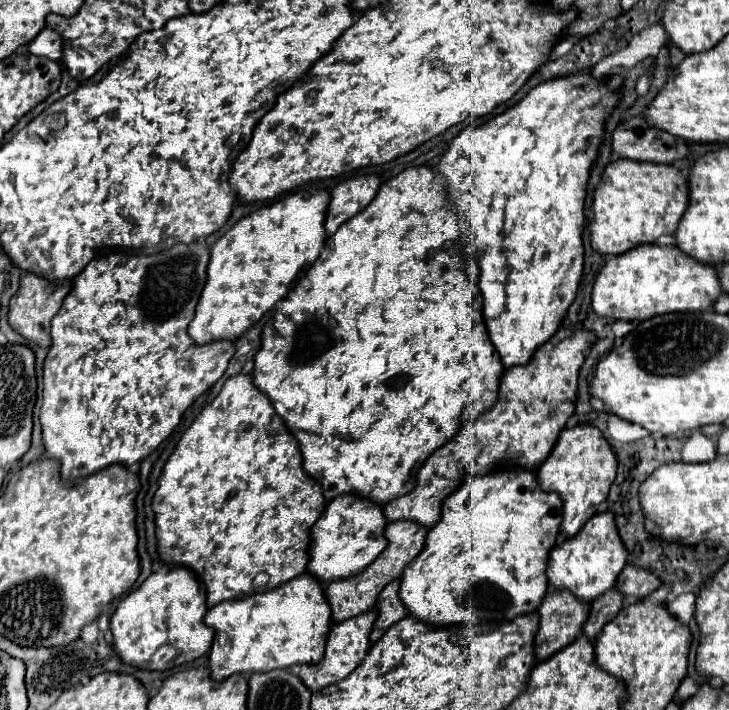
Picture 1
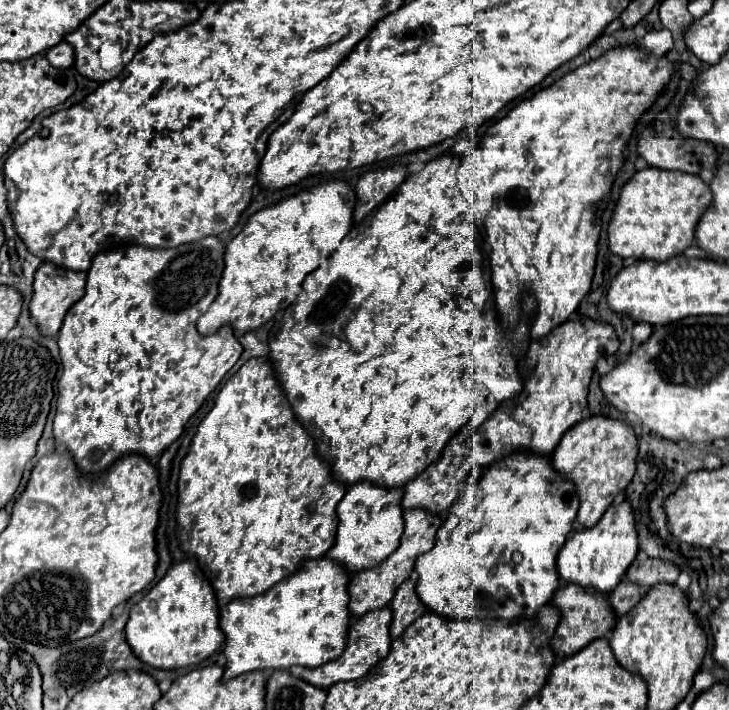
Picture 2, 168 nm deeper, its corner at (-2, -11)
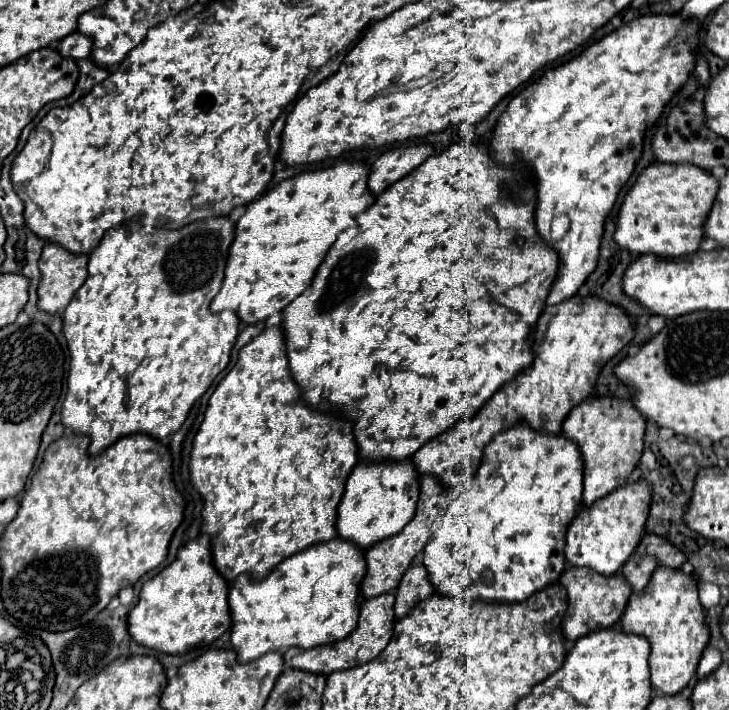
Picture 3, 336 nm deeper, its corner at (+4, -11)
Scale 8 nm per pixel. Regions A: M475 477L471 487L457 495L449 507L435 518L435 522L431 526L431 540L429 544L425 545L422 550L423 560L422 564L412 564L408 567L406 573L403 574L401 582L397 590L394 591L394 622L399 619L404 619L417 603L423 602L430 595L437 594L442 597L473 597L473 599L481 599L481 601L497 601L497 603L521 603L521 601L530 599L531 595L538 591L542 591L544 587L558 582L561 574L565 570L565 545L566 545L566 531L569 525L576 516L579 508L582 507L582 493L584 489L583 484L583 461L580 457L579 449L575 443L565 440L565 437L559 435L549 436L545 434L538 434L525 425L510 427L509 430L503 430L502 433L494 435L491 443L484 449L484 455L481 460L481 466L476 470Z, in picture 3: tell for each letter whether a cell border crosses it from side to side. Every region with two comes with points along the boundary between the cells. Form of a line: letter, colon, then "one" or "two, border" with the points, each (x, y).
A: two, border (422, 564), (428, 579), (434, 593)

